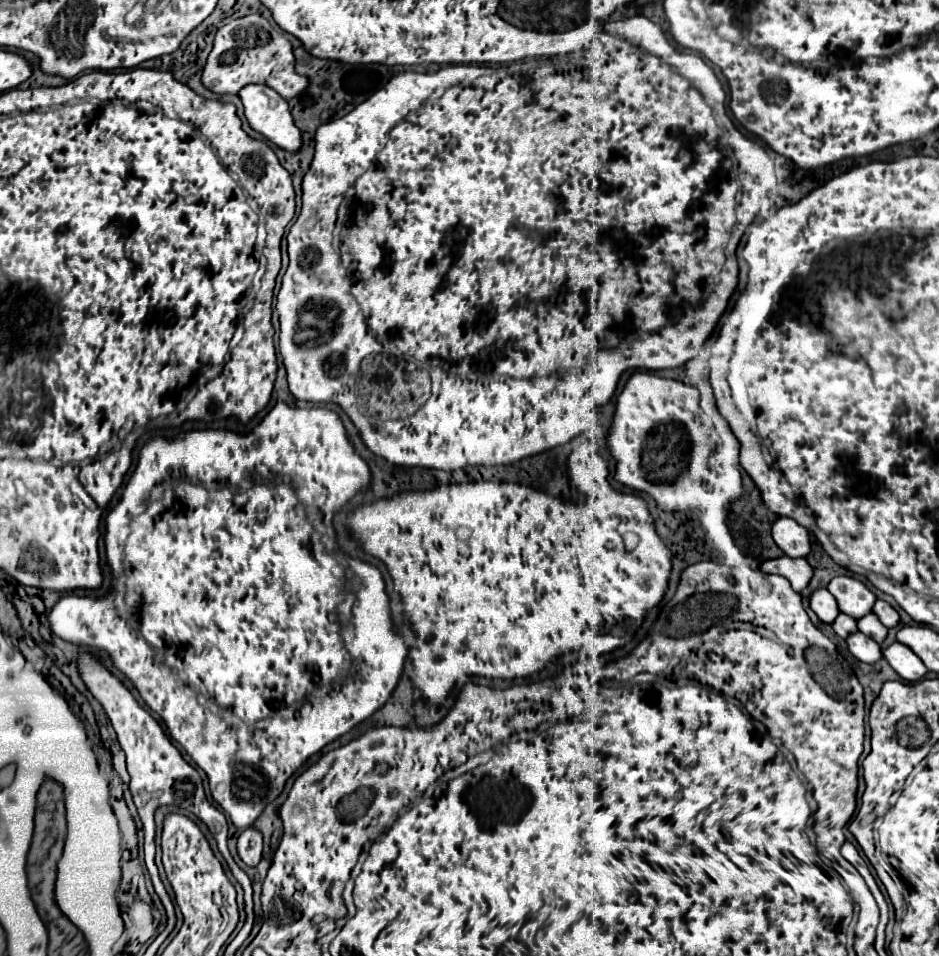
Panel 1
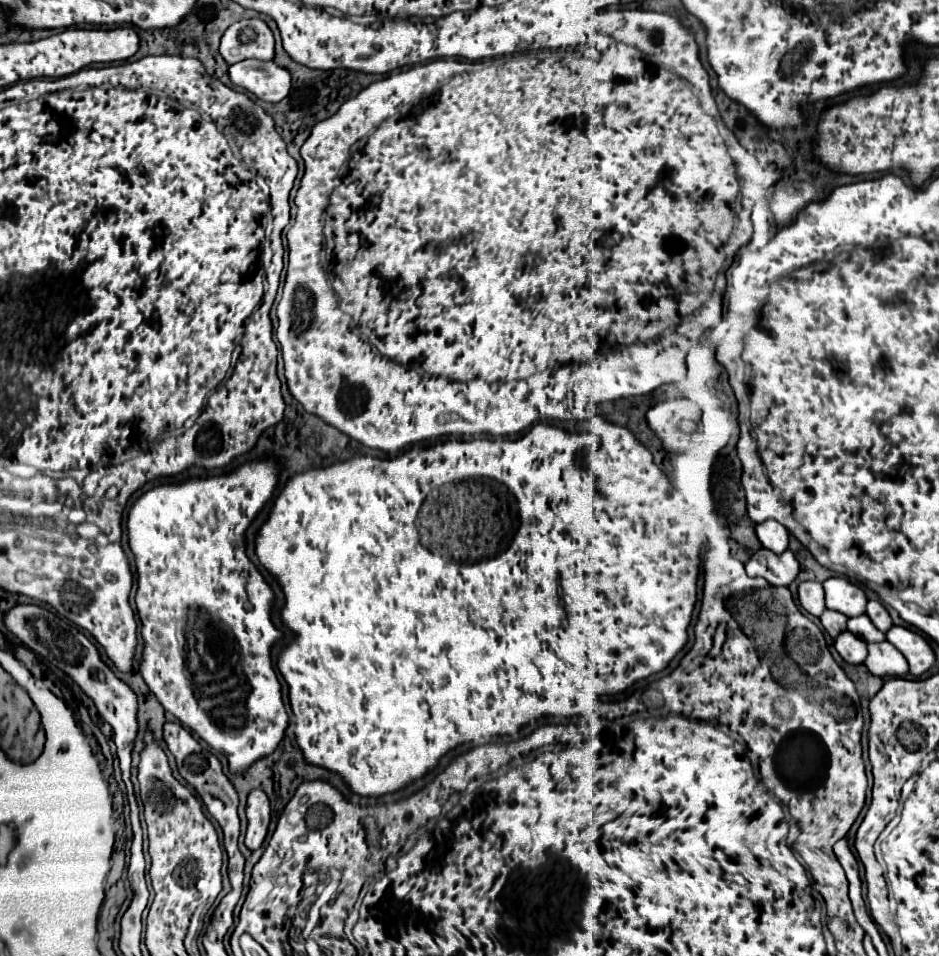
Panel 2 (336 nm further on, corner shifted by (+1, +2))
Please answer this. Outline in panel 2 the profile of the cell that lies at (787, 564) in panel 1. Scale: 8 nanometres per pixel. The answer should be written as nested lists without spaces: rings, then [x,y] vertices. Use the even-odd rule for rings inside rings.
[[[759,549],[747,561],[745,569],[749,577],[763,577],[769,581],[769,585],[787,587],[799,575],[799,561],[789,549],[781,555],[767,549]]]

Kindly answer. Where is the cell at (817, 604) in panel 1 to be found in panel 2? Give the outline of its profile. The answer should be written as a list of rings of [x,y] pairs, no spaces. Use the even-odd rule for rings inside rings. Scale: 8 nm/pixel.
[[[805,581],[799,585],[799,603],[801,607],[819,617],[825,611],[825,593],[823,593],[823,585],[817,581]]]

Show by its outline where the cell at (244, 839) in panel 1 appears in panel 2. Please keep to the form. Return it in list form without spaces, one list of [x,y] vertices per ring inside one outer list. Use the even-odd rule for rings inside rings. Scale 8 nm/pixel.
[[[255,789],[247,797],[247,835],[245,835],[245,845],[247,849],[255,851],[263,845],[269,821],[271,821],[271,809],[269,809],[269,799],[261,789]]]

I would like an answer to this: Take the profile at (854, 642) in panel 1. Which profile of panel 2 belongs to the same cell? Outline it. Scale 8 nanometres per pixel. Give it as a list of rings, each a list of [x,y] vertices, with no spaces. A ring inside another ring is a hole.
[[[843,631],[835,639],[835,649],[851,665],[861,665],[867,659],[867,643],[851,631]]]

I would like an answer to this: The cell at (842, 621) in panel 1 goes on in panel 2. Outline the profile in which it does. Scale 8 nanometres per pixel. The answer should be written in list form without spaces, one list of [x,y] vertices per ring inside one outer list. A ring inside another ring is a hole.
[[[827,609],[827,611],[821,615],[821,623],[823,623],[823,627],[827,629],[827,633],[829,633],[831,637],[837,637],[839,633],[843,633],[843,631],[847,629],[847,617],[845,617],[843,613],[831,611],[831,609]]]

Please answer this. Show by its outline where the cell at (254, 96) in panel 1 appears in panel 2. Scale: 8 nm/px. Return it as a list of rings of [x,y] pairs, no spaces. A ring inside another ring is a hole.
[[[241,61],[229,67],[229,77],[237,87],[243,87],[267,103],[279,103],[291,91],[291,75],[273,61]]]

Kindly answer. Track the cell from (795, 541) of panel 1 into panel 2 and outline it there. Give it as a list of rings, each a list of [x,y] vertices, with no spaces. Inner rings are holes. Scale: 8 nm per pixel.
[[[765,521],[755,527],[757,537],[765,549],[771,549],[775,553],[783,553],[789,545],[789,531],[785,525],[777,521]]]

